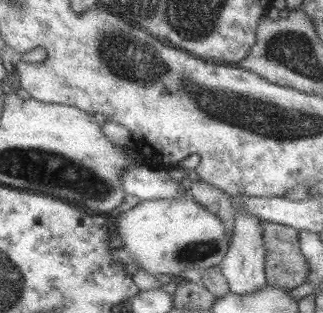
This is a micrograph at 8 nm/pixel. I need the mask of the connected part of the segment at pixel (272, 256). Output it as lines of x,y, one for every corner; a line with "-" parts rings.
260,221
266,285
291,290
306,281
307,262
299,252
298,230

